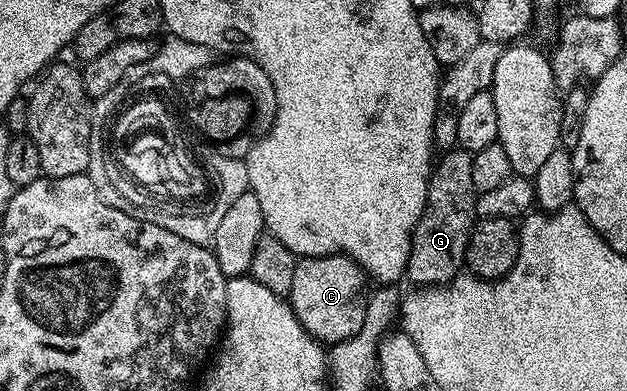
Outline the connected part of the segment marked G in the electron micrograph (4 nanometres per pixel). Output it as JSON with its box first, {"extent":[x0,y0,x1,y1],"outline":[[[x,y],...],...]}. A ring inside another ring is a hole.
{"extent":[406,149,477,288],"outline":[[[462,149],[445,151],[438,156],[437,162],[431,168],[425,209],[415,226],[407,262],[406,278],[412,279],[416,288],[444,286],[460,274],[464,266],[471,229],[477,222],[477,192],[473,185],[471,156],[472,152]]]}

